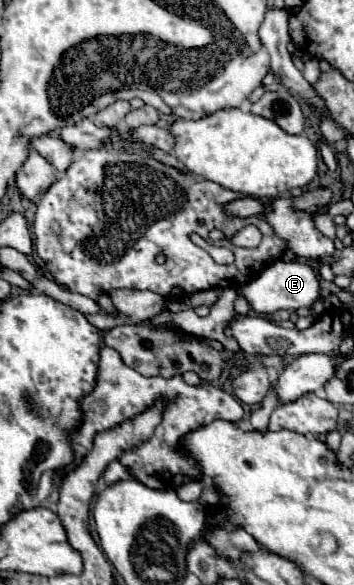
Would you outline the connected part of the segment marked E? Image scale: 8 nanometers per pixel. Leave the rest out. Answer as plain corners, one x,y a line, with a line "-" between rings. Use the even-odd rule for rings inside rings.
273,262
269,264
269,268
265,268
255,280
251,280
249,284
237,288
237,294
243,296
251,310
263,316
269,316
277,310
299,310
299,308
307,308
311,306
317,296
319,296
321,288
319,288
319,276
307,266
307,264
299,264
299,262

